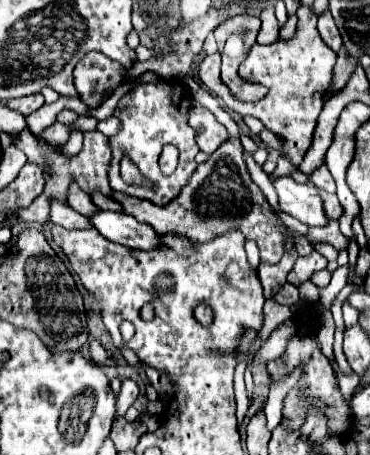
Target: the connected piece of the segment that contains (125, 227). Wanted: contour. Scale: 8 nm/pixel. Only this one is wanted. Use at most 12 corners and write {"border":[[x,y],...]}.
{"border":[[100,210],[90,220],[128,248],[156,250],[160,234],[134,216]]}

